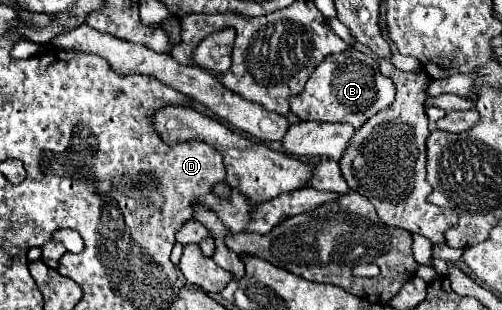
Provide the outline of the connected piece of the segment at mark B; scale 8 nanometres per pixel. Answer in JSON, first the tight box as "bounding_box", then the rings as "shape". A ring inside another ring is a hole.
{"bounding_box":[289,49,395,129],"shape":[[[347,49],[343,53],[329,55],[319,67],[315,67],[305,89],[289,97],[289,109],[301,121],[349,123],[359,129],[369,117],[379,113],[383,107],[389,107],[393,99],[395,85],[389,77],[379,73],[377,61],[357,49]]]}

